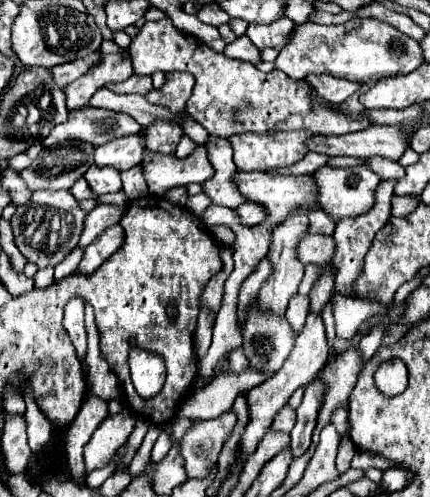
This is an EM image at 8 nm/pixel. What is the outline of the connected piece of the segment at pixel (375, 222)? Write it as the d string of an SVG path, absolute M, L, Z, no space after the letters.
M386 179L386 181L380 181L380 185L376 187L376 201L372 205L372 209L368 209L366 213L358 215L358 217L346 217L342 219L338 225L336 225L336 231L334 231L334 241L336 241L336 253L330 261L330 265L334 267L334 281L336 281L336 293L340 295L350 295L350 283L354 283L354 279L358 277L358 271L362 271L362 259L366 255L366 249L370 249L370 243L376 235L378 229L382 229L382 225L386 225L386 221L390 219L390 201L392 201L392 195L394 195L394 185L396 185L396 179Z

